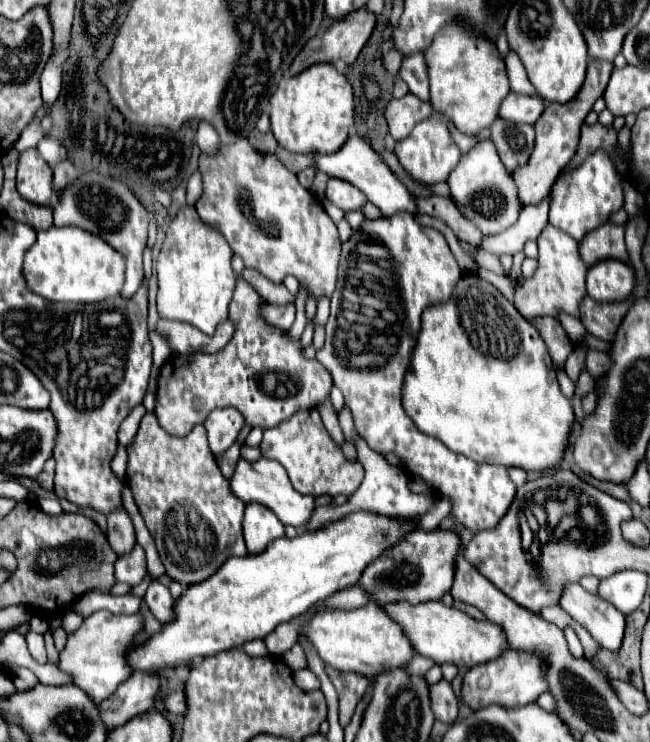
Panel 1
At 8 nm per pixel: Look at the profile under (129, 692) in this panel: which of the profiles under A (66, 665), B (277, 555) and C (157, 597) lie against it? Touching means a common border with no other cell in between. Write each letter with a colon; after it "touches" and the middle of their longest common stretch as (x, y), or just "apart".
A: touches (115, 690)
B: touches (146, 671)
C: apart

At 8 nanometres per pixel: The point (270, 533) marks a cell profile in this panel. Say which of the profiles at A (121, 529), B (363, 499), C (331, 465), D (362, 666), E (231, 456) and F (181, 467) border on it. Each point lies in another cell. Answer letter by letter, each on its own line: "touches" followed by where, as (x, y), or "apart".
A: apart
B: apart
C: apart
D: apart
E: apart
F: touches (242, 530)

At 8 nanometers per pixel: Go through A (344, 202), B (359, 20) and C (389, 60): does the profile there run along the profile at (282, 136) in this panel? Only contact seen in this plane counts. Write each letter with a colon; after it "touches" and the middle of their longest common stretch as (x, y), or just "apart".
A: apart
B: touches (311, 66)
C: apart

